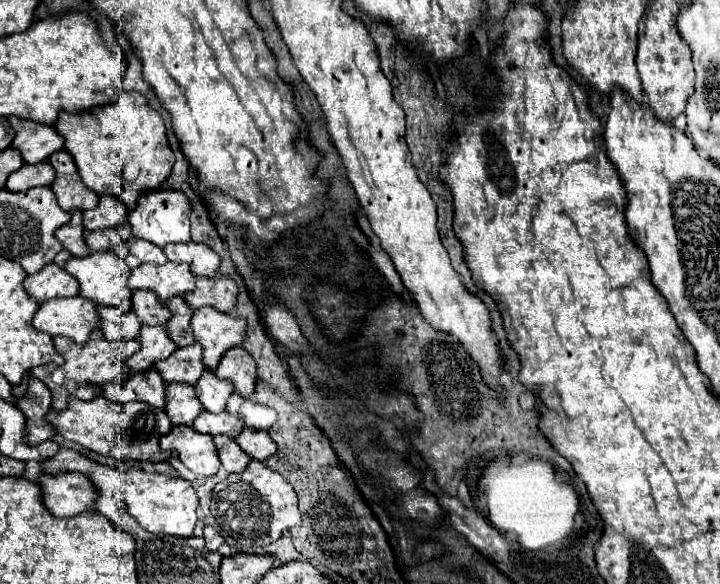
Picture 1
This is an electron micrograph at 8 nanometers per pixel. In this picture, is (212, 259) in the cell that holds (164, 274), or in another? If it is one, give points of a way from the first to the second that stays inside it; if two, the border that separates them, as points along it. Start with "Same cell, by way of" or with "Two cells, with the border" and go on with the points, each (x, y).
Two cells, with the border (168, 262), (187, 263), (187, 265), (191, 268), (193, 275), (196, 276), (196, 278)

